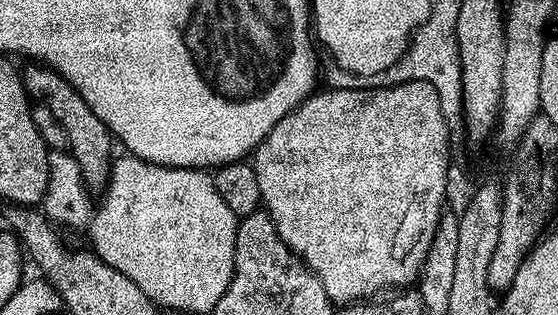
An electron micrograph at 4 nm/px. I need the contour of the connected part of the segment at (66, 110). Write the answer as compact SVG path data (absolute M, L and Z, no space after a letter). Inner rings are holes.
M28 61L25 64L22 67L22 78L29 96L39 101L46 109L50 109L50 113L54 113L57 121L62 121L62 129L66 129L68 138L67 150L81 167L82 177L88 187L103 188L107 184L110 164L114 158L112 152L114 140L108 132L108 126L98 121L94 109L90 109L90 105L82 101L82 93L78 93L78 89L74 89L74 85L70 85L70 81L66 81L54 69L35 61Z

